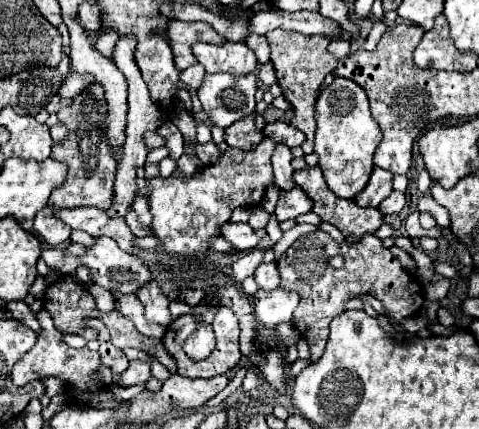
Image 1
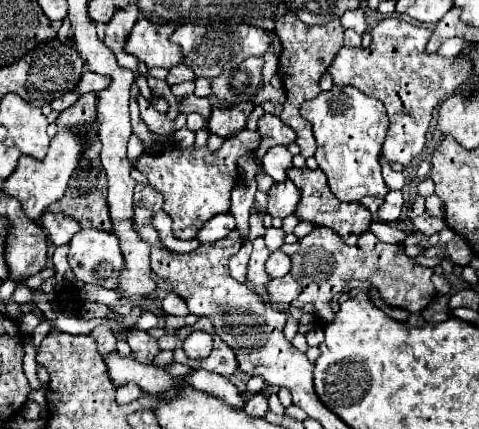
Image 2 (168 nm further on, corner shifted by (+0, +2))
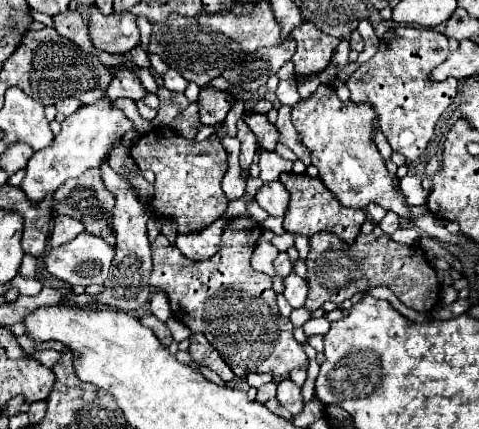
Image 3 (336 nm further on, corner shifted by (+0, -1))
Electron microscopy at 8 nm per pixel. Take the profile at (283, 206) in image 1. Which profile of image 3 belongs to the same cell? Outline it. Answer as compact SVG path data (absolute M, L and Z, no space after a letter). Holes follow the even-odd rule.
M265 183L259 193L255 195L255 201L273 217L283 217L287 203L289 203L289 191L279 183Z

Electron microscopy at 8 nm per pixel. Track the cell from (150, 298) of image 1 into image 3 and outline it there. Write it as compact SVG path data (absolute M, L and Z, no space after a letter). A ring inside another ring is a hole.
M107 161L99 167L101 169L101 177L105 187L117 197L115 201L115 211L113 211L113 229L115 229L115 237L117 237L117 245L115 245L115 257L113 257L113 265L109 271L109 277L105 279L103 285L103 293L99 295L71 295L71 303L73 305L91 305L91 303L103 303L121 311L135 311L139 307L143 307L149 301L149 273L153 267L151 261L151 247L149 247L149 239L147 239L147 219L149 219L149 209L135 197L131 185L119 177L109 165Z

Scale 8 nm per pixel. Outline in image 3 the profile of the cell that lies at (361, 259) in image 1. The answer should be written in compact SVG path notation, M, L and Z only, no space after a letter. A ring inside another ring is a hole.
M317 233L309 241L311 251L305 261L309 271L309 297L305 301L305 307L311 311L319 309L327 301L341 305L355 293L369 291L377 285L389 287L401 303L415 311L433 311L439 305L437 273L419 245L401 245L395 243L389 235L377 237L375 233L359 233L353 243L345 243L333 233Z

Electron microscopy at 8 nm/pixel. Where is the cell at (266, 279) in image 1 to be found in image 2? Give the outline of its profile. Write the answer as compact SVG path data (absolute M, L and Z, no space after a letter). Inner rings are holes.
M277 250L265 262L265 270L267 270L269 278L281 278L281 276L285 276L291 270L291 260L281 250Z

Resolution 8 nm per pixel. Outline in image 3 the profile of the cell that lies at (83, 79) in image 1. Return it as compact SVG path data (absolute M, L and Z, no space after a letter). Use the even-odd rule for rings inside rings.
M119 71L113 77L111 85L107 87L105 95L109 99L113 99L113 101L119 99L119 97L127 97L127 99L139 101L139 99L143 99L147 95L147 91L145 91L145 87L141 85L141 81L139 81L139 77L135 73L131 73L131 71Z

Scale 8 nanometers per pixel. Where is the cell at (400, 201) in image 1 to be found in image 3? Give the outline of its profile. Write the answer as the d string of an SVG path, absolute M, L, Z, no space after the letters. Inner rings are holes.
M387 213L385 217L383 217L383 221L379 223L379 227L387 233L387 235L393 235L399 227L401 227L401 221L399 221L399 215L395 215L395 213Z

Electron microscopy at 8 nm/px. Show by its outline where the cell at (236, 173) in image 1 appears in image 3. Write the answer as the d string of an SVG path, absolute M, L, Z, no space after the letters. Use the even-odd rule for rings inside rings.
M155 127L131 147L131 157L139 169L151 169L155 173L155 195L149 201L149 211L175 219L181 233L197 233L225 213L229 201L221 189L221 179L227 171L227 151L219 139L199 143L177 137L171 127Z

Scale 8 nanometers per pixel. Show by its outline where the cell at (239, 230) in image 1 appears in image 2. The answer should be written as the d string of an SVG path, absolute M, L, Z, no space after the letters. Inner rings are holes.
M229 212L227 214L217 214L209 222L205 222L205 226L201 226L197 238L201 240L201 244L211 244L219 238L225 238L233 230L235 230L233 216Z

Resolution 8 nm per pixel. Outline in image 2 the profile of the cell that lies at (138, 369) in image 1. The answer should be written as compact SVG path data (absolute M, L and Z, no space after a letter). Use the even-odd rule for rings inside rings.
M133 328L129 334L127 334L127 344L131 346L133 350L133 356L137 358L137 362L145 362L145 364L151 364L153 358L159 354L159 346L157 346L157 340L151 338L147 332L141 332L137 328Z

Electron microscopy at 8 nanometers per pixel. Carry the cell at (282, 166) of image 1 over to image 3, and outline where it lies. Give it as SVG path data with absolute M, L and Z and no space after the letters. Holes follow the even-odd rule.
M261 147L257 151L259 151L259 169L261 169L259 177L265 183L277 181L281 173L289 173L291 171L293 163L287 161L287 159L283 159L283 157L279 157L275 151L265 151Z

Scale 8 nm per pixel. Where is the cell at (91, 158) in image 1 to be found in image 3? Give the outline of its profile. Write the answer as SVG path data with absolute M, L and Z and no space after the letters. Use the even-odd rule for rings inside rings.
M89 169L85 175L77 177L77 179L69 179L65 181L65 185L61 185L61 189L57 189L55 193L55 205L53 205L53 213L57 215L69 215L73 219L79 219L85 225L85 231L91 235L99 235L103 237L111 247L115 247L115 237L113 237L113 225L109 221L111 213L113 213L113 205L115 199L113 195L109 195L109 191L105 189L103 181L101 181L101 173L99 169Z

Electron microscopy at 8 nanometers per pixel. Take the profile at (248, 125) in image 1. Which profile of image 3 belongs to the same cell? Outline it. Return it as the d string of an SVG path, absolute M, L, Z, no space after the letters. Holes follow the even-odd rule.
M203 87L199 93L199 117L203 125L215 125L225 119L229 107L233 105L233 95L229 91L219 91L213 87Z

